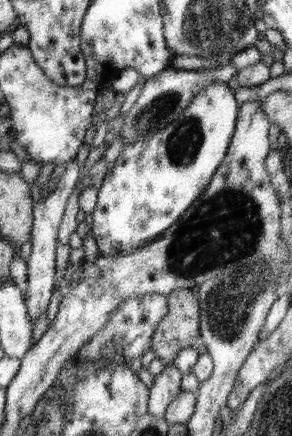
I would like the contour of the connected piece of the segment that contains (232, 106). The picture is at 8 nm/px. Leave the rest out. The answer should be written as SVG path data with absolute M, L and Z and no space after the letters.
M212 81L202 89L191 104L167 127L153 134L147 141L123 146L113 167L98 186L98 200L91 213L91 231L100 255L113 257L131 253L135 249L151 244L167 228L171 228L193 203L199 199L212 181L221 163L227 157L232 137L236 131L237 101L227 83Z

